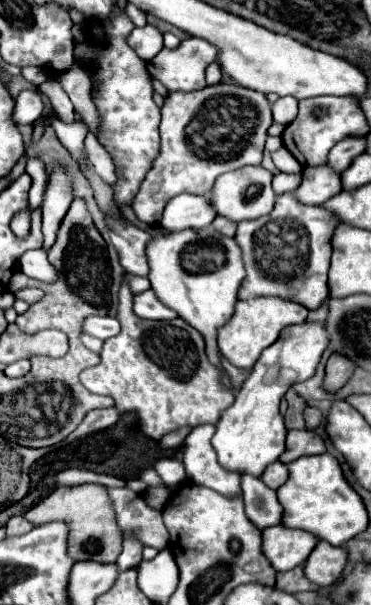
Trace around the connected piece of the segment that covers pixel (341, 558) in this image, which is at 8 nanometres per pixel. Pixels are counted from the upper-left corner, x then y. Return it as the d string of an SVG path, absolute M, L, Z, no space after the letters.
M320 540L318 546L306 560L306 578L322 588L330 586L342 574L348 562L346 548L336 548L326 540Z

